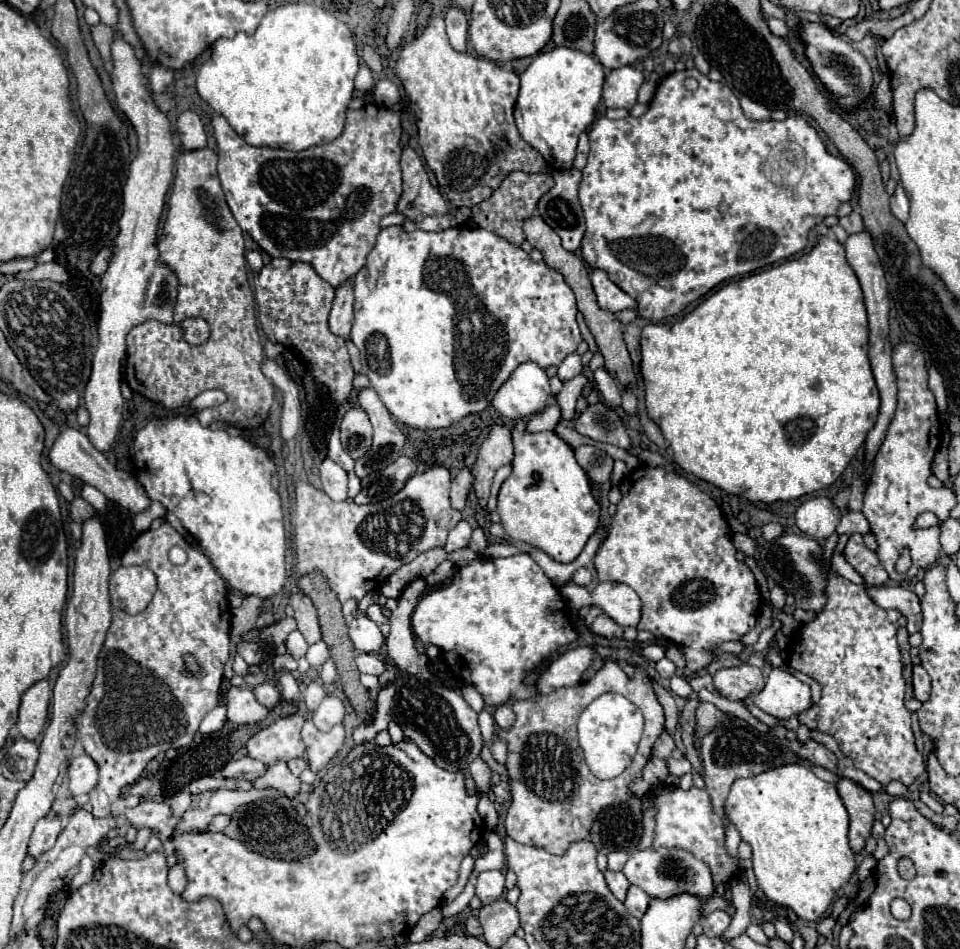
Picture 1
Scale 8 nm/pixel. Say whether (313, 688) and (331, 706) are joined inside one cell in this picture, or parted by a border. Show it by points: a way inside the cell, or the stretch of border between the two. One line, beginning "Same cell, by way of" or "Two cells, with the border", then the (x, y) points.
Two cells, with the border (310, 715), (313, 715), (318, 710), (320, 703), (324, 700), (324, 697), (329, 692)

